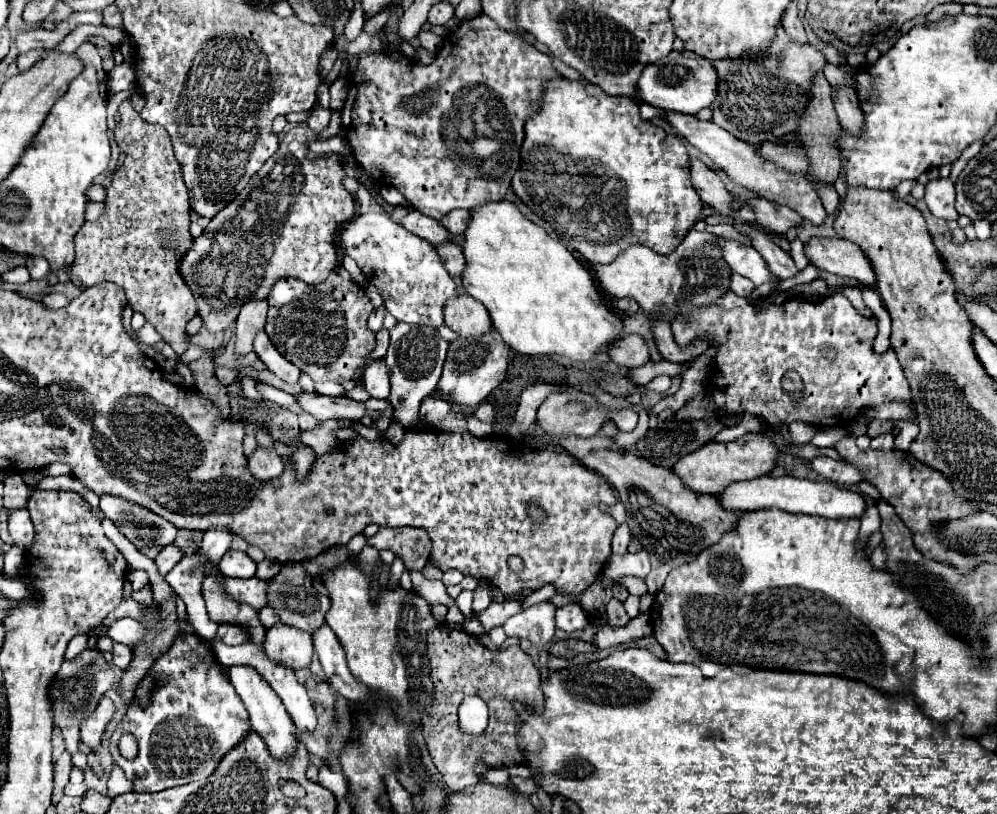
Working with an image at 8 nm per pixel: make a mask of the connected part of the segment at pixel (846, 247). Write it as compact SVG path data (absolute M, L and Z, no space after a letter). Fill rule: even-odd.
M812 238L804 248L816 268L844 278L854 278L866 288L876 288L874 266L864 250L854 242L842 238Z

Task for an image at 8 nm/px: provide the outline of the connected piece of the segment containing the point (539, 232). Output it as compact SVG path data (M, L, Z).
M500 200L500 202L488 202L488 204L484 204L484 206L472 208L472 210L470 210L470 222L468 222L466 230L464 230L462 248L464 248L464 258L468 260L468 268L466 268L464 274L462 274L462 286L464 286L464 290L466 290L472 298L476 298L478 302L482 302L482 304L486 306L486 310L488 310L488 314L490 314L490 318L492 318L494 328L502 334L504 342L506 342L512 350L516 350L516 352L520 352L520 354L534 354L534 356L540 356L540 354L550 354L550 356L552 356L552 354L558 354L558 356L566 356L566 358L570 358L570 360L586 362L586 360L590 360L590 358L594 356L594 352L604 350L608 344L612 344L614 340L618 340L618 338L622 336L622 320L620 320L620 316L614 314L614 310L606 304L606 298L600 294L598 284L594 282L592 274L568 252L568 248L566 248L562 242L558 242L558 240L554 240L552 236L548 236L542 226L534 224L532 220L528 220L512 202Z

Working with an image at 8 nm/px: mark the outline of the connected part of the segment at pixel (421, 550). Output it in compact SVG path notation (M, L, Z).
M380 528L372 538L366 540L368 546L376 550L390 550L400 556L408 570L422 570L430 556L430 538L422 528Z

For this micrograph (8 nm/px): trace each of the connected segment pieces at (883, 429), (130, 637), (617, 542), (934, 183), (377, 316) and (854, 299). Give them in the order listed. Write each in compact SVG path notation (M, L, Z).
M872 420L872 422L868 424L866 436L876 438L876 436L880 436L880 434L892 432L892 428L894 428L894 422L892 422L892 420Z
M118 618L106 626L106 634L114 642L122 642L126 646L132 646L134 642L138 642L140 636L144 636L144 626L132 618Z
M620 524L614 532L614 538L612 538L612 552L614 554L626 554L628 550L628 542L630 542L630 530L628 530L628 524Z
M936 178L926 184L926 204L936 218L958 220L954 208L954 182L950 178Z
M382 306L382 308L376 308L376 310L370 314L370 318L368 318L368 330L378 332L378 330L382 328L382 318L384 318L384 312L386 312L386 308Z
M842 288L842 294L852 302L852 306L856 306L856 310L860 310L860 314L864 314L866 318L874 318L874 314L872 314L872 310L864 304L864 300L862 300L862 292L858 290L858 288Z

